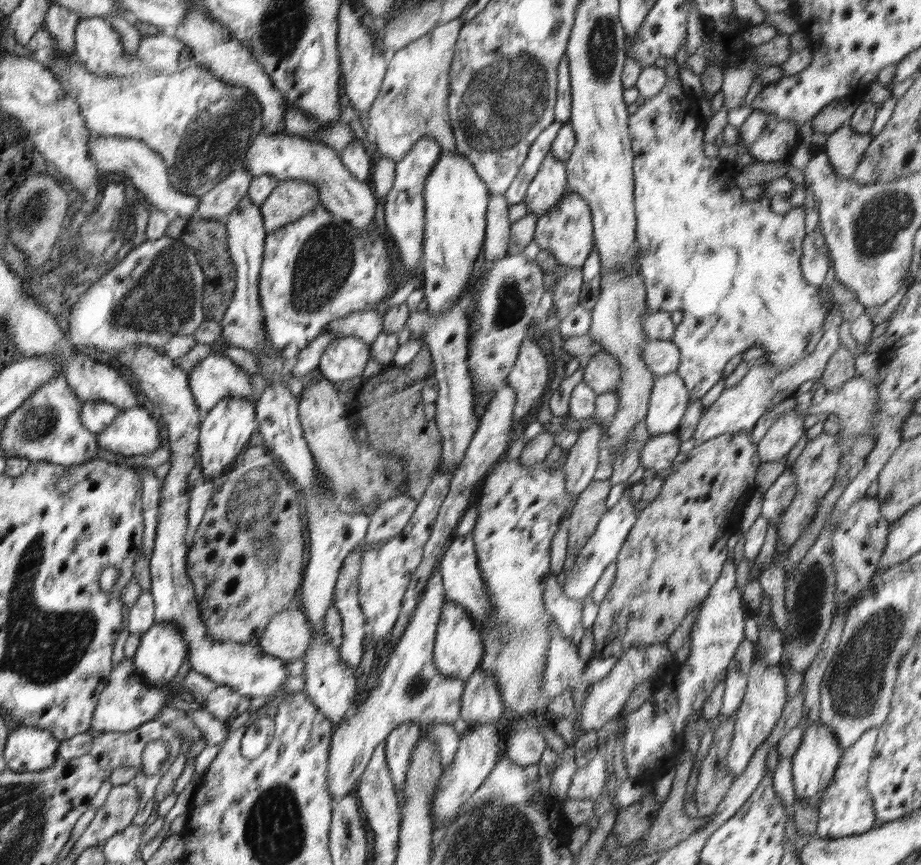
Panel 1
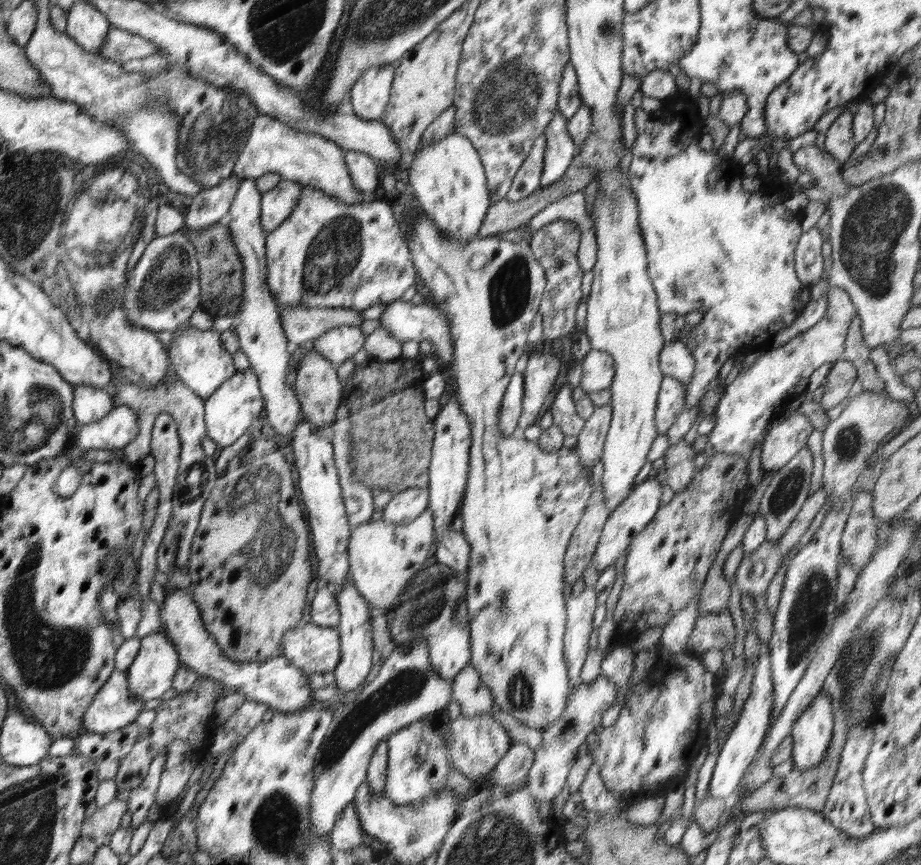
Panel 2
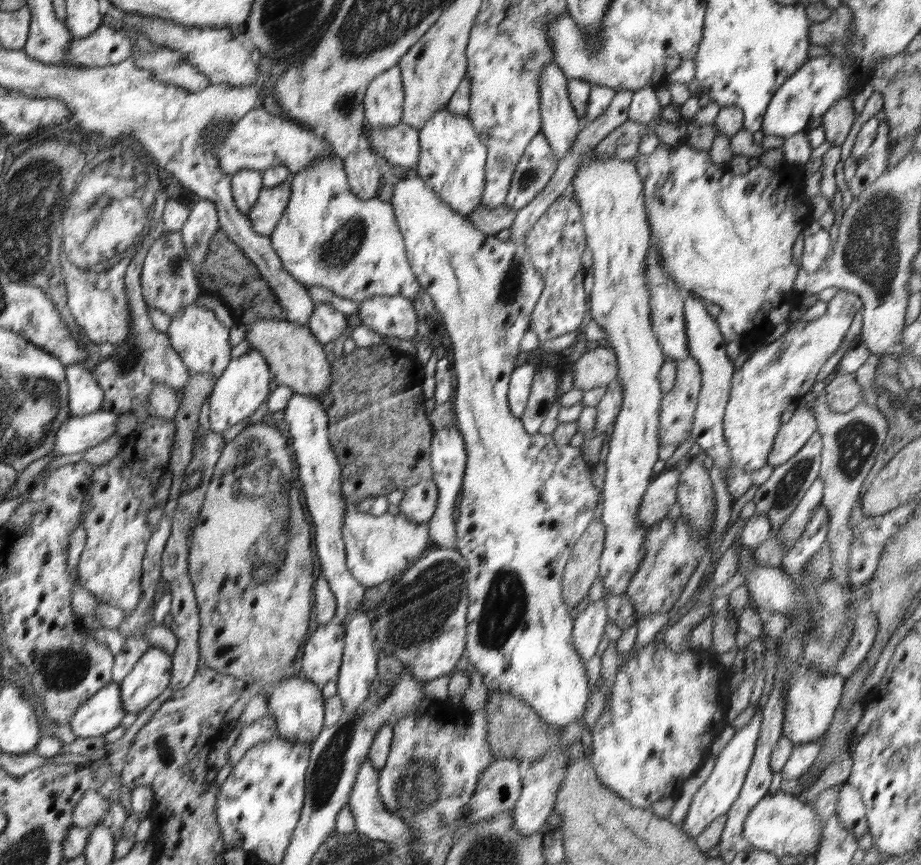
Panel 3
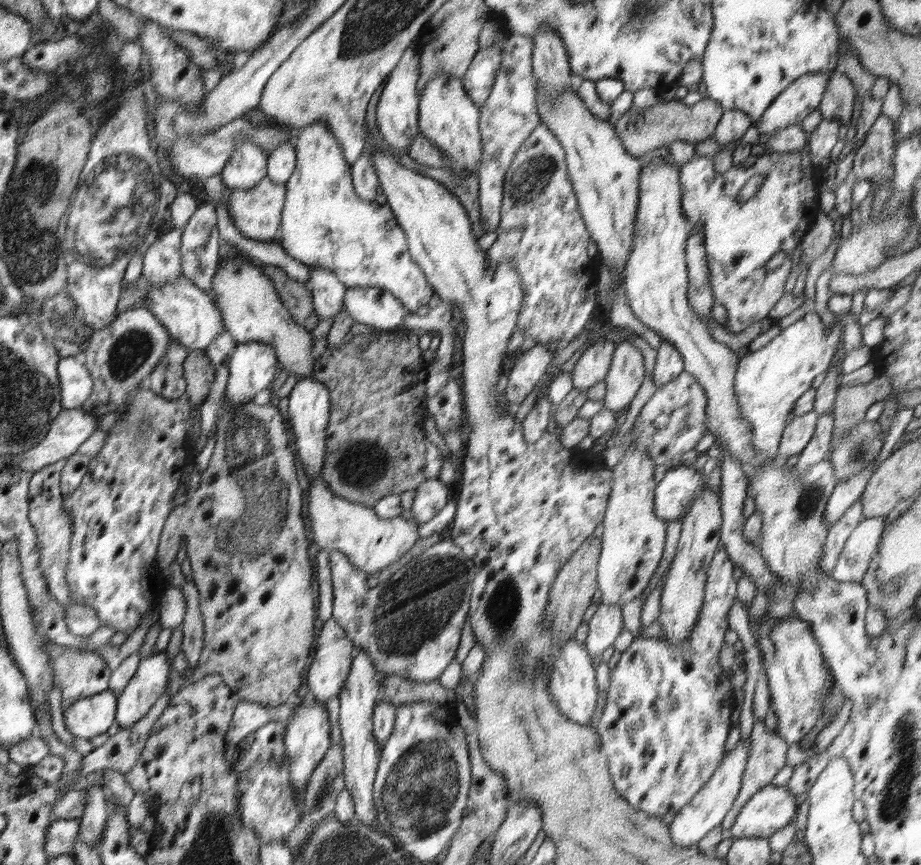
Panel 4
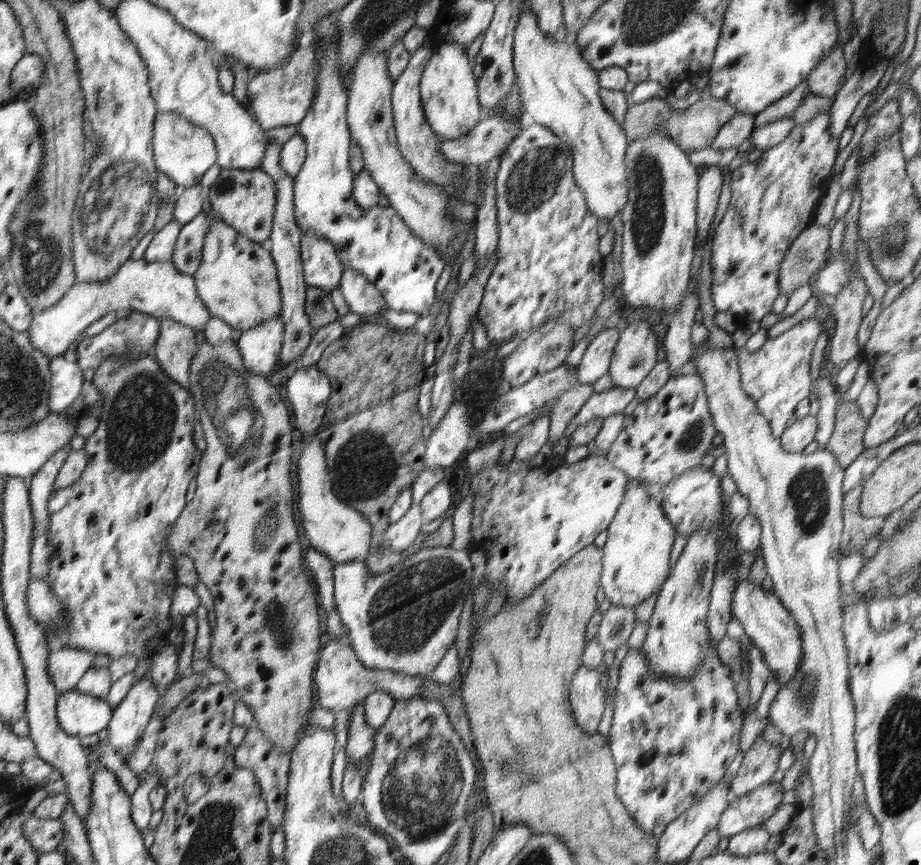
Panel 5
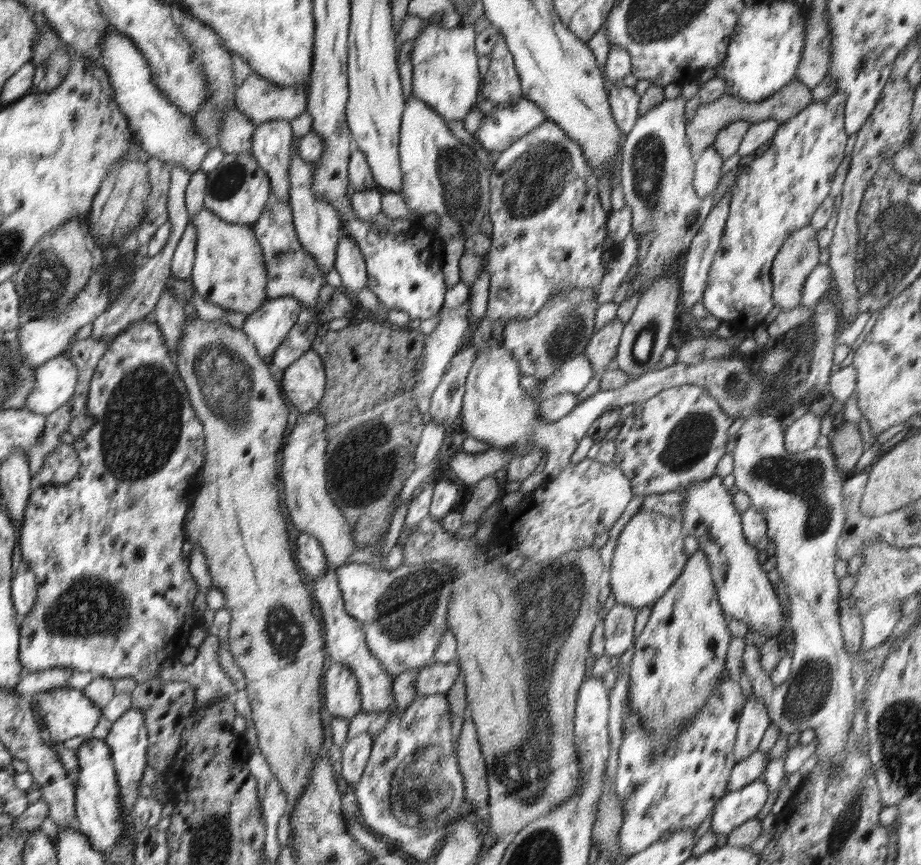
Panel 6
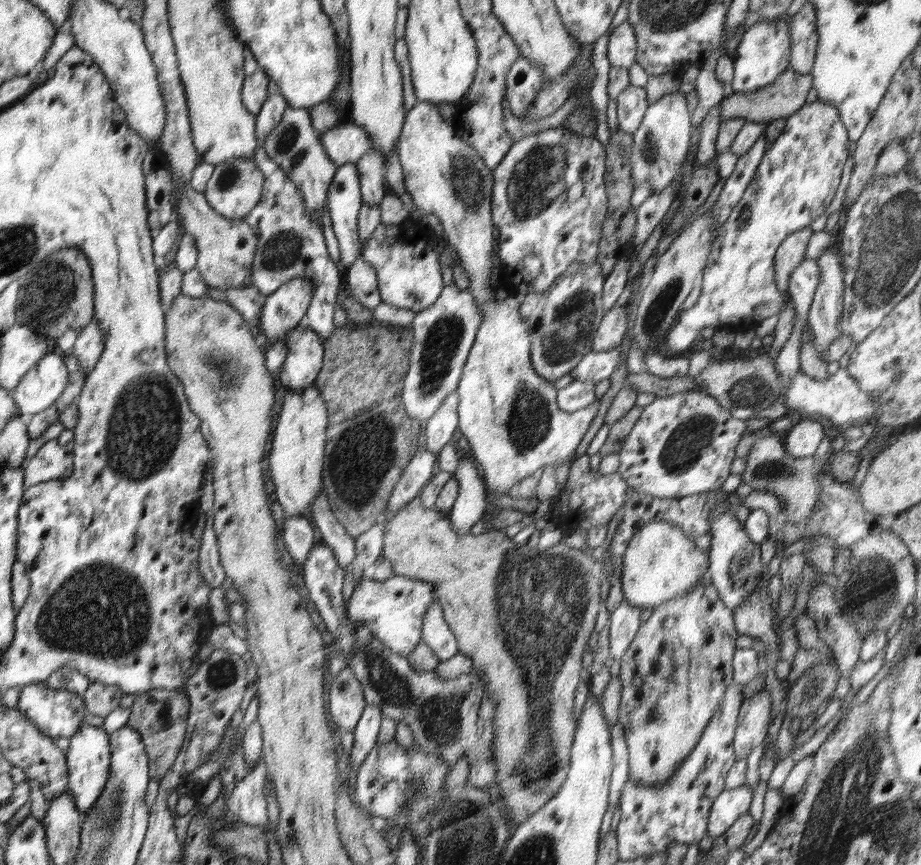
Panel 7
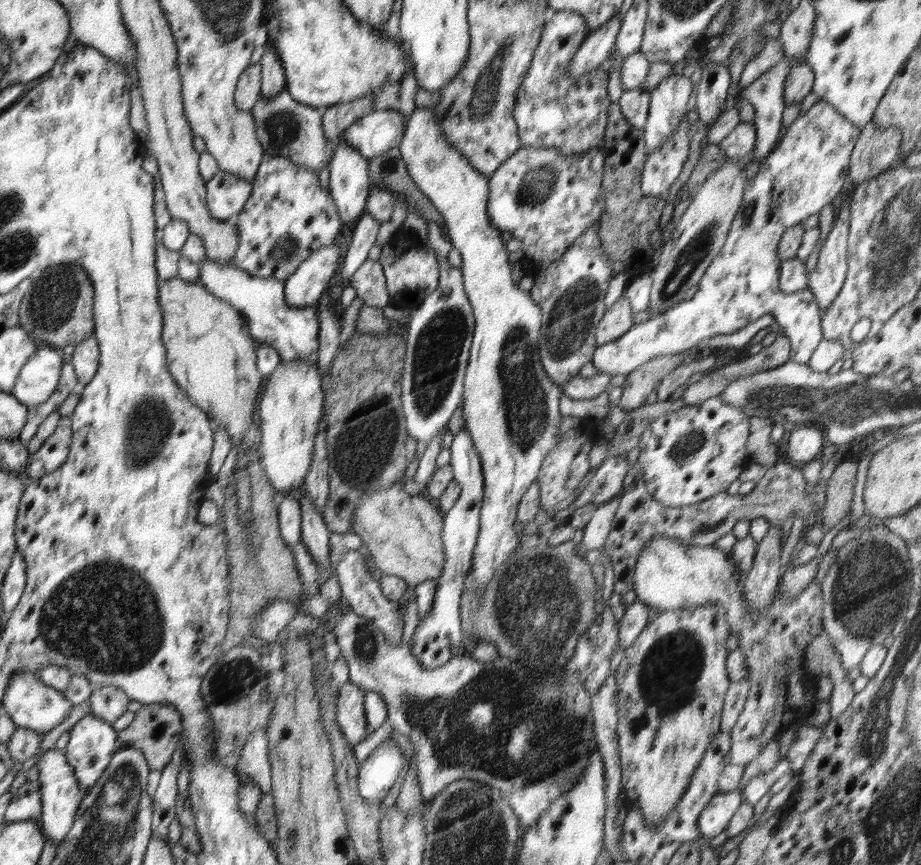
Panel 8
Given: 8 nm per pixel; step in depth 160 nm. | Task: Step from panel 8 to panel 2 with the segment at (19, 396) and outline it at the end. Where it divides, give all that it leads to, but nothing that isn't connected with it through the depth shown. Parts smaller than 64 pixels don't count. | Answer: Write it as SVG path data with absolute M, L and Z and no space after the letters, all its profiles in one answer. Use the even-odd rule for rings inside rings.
M88 384L75 386L74 415L78 424L90 424L107 416L114 408L112 392Z

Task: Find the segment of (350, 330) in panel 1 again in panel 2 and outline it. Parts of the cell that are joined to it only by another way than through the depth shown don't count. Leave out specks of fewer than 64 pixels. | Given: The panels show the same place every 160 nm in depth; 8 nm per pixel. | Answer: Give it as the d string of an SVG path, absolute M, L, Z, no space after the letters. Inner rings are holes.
M293 304L293 306L277 306L281 316L281 325L285 335L287 336L287 348L293 353L300 343L307 340L315 340L326 334L329 330L340 326L341 324L349 324L350 326L358 326L363 322L361 311L346 308L312 308L304 304Z

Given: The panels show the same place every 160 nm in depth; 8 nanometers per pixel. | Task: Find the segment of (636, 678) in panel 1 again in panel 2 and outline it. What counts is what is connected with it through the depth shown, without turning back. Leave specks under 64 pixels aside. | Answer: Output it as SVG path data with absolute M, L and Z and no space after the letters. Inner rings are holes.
M598 676L590 684L581 683L571 692L563 713L542 733L541 745L534 750L534 760L528 773L526 787L535 798L537 809L541 802L551 802L559 795L568 773L577 757L577 750L586 736L595 733L601 725L604 712L616 702L616 685L606 677Z

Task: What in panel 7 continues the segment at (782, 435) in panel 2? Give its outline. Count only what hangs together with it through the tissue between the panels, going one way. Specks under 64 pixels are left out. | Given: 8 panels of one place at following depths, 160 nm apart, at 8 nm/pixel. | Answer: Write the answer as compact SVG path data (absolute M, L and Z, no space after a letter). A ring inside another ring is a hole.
M796 419L788 436L785 451L792 458L806 458L815 454L824 438L824 429L815 419Z

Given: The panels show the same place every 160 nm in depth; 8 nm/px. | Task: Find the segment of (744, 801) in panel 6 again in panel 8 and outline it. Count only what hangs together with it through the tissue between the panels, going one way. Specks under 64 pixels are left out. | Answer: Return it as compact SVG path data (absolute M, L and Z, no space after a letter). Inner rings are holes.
M738 789L714 796L700 813L697 822L703 838L710 840L720 834L728 826L742 801L743 795Z

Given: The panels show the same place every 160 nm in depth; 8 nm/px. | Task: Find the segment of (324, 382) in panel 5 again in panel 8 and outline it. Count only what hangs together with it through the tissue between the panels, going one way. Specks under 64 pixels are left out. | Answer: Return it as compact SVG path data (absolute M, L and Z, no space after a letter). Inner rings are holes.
M202 260L200 263L199 284L211 291L213 295L229 302L247 323L251 337L263 344L274 347L283 362L290 360L307 360L316 362L319 351L319 319L316 306L289 306L285 302L285 280L279 278L262 278L240 270L233 261L218 262Z

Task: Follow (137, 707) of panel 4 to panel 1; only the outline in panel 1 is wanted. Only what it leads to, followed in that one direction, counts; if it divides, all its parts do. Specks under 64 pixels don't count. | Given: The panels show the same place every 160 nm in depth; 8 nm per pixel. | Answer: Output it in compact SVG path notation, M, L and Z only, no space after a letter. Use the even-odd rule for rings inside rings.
M155 622L141 634L138 648L133 654L136 674L150 686L166 686L176 676L182 662L186 660L186 650L189 650L189 646L178 626L174 623Z

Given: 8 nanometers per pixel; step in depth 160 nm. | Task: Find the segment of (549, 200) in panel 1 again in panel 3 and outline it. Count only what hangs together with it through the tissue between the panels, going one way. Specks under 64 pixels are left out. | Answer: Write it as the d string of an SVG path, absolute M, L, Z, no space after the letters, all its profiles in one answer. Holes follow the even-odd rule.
M554 60L541 70L540 80L541 133L548 139L555 157L562 160L569 153L570 147L578 136L581 129L580 120L572 109L572 103L570 103L567 87L568 78Z

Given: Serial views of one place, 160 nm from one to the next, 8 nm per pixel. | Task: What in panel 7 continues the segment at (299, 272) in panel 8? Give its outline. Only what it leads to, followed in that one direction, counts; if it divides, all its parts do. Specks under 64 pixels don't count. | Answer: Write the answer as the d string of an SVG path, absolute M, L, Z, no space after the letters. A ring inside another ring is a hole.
M293 278L269 294L259 316L264 341L275 342L296 327L315 299L314 294L314 283L306 278Z

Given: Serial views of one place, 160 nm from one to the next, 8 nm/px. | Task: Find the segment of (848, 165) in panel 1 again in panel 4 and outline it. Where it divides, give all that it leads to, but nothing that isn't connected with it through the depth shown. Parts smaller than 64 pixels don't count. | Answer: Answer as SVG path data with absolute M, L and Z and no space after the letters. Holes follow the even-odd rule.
M836 68L828 81L826 92L818 108L822 119L826 121L836 119L842 125L850 123L856 94L852 81L842 69Z

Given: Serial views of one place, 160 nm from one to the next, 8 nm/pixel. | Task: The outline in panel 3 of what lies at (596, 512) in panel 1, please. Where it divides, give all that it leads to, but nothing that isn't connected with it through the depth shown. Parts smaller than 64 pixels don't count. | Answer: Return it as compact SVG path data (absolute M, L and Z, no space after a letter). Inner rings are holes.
M593 519L587 530L573 546L565 564L562 580L562 598L571 613L576 613L579 602L586 598L596 576L605 541L605 528L600 519Z

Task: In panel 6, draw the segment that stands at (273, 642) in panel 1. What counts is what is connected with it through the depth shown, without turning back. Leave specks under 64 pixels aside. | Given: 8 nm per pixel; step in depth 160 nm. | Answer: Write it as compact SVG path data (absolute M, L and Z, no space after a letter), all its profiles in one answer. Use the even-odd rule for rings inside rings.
M455 659L448 663L432 662L419 669L418 677L414 681L417 696L446 694L458 676L459 667ZM332 663L326 668L324 677L323 704L333 718L350 720L361 712L361 692L357 678L347 664Z

